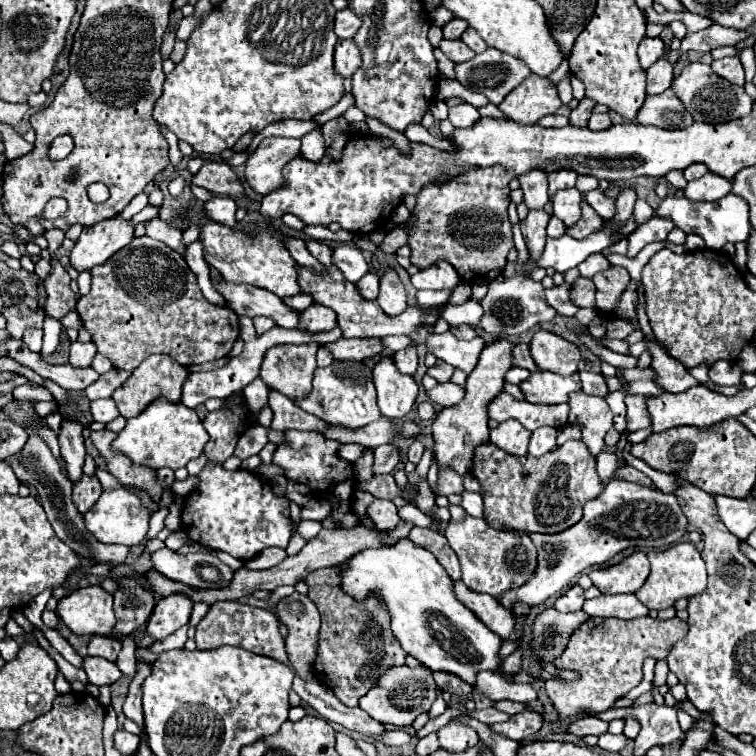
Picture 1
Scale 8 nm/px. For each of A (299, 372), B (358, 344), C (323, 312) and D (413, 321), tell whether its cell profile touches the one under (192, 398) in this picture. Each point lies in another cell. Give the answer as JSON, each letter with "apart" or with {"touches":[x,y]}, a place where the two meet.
{"A":{"touches":[284,343]},"B":{"touches":[333,341]},"C":{"touches":[319,331]},"D":{"touches":[341,330]}}

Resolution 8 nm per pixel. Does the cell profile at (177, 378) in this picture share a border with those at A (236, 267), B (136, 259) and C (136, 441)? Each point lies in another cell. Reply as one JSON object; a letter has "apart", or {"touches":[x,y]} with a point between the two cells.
{"A":"apart","B":{"touches":[159,353]},"C":{"touches":[151,403]}}

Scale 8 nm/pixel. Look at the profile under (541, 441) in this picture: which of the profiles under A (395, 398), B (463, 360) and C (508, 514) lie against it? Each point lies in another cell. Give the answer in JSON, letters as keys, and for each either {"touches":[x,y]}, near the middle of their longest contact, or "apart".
{"A":"apart","B":"apart","C":{"touches":[542,455]}}

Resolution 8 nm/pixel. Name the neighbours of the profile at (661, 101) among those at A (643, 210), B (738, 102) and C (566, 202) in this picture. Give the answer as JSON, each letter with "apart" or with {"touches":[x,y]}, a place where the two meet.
{"A":"apart","B":{"touches":[682,103]},"C":"apart"}

